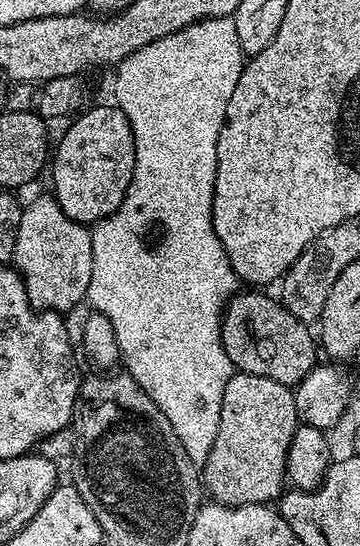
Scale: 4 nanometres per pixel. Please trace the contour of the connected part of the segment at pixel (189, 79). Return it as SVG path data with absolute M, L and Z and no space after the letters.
M217 17L202 19L177 33L169 33L169 37L161 37L145 49L137 49L129 57L117 64L115 75L114 102L125 113L135 138L135 168L133 181L121 201L121 205L100 223L90 228L93 241L93 277L89 277L89 289L86 302L91 303L90 310L99 312L109 319L116 334L119 346L119 358L128 375L145 389L145 393L155 402L157 409L165 413L169 425L173 425L173 433L185 445L185 453L196 465L201 465L209 457L209 449L213 449L213 441L217 441L217 425L221 425L221 401L225 397L225 385L229 385L233 368L229 361L229 353L225 353L225 345L221 341L220 325L223 324L223 309L232 295L236 294L241 281L235 270L229 265L229 257L221 245L213 223L213 197L215 196L215 174L217 173L217 141L225 121L225 113L229 105L229 97L233 97L233 89L237 89L237 81L243 72L245 56L241 49L241 41L237 41L237 25L234 18Z

